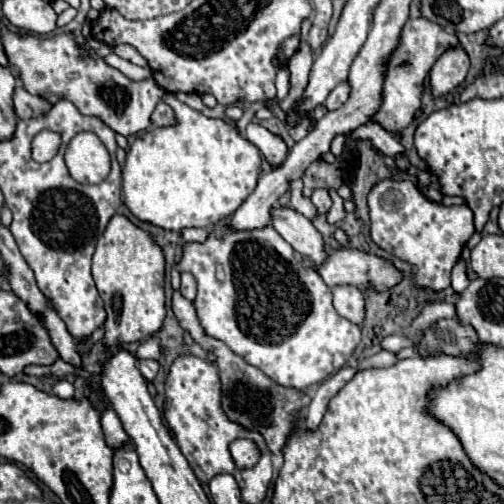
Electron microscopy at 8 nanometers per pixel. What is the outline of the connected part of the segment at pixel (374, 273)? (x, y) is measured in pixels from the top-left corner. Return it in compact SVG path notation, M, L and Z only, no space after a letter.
M355 248L329 250L325 266L319 266L327 286L355 286L361 292L375 290L385 292L397 286L403 274L385 258L367 254Z

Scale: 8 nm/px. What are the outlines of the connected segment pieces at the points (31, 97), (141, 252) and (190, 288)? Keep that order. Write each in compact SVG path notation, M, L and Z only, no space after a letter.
M17 86L13 100L15 100L15 110L17 110L19 118L37 118L37 116L43 116L53 106L49 100L45 100L41 96L35 96L35 94L29 94L23 86Z
M115 214L107 230L97 242L93 254L93 280L105 302L105 346L115 348L121 344L137 342L152 336L165 318L165 294L163 294L165 256L155 244L153 236L135 226L127 216Z
M183 272L183 274L181 274L181 294L183 294L187 300L195 300L195 292L197 292L197 282L195 282L193 274Z

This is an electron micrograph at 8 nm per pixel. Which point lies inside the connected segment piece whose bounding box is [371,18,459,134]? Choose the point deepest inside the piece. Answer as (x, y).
(422, 42)

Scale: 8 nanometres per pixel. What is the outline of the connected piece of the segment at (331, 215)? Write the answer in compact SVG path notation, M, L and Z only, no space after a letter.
M329 189L329 194L333 204L327 214L327 221L330 224L335 224L345 217L346 211L344 209L343 199L337 194L337 191L335 189Z

